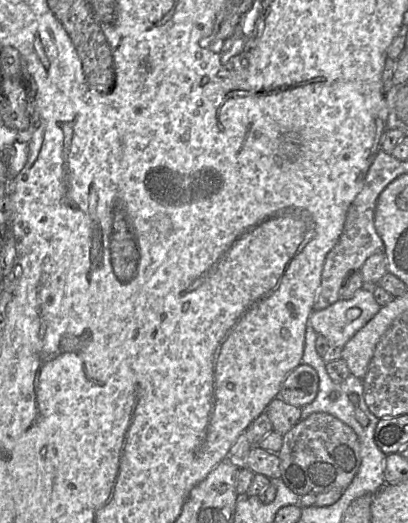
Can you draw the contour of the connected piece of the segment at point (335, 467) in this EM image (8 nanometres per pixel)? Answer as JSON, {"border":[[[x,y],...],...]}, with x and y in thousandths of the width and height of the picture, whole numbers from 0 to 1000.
{"border":[[[767,790],[735,803],[694,834],[691,855],[681,866],[689,918],[718,943],[740,950],[750,945],[789,945],[814,937],[846,937],[873,908],[882,885],[882,847],[860,816],[801,790]]]}

